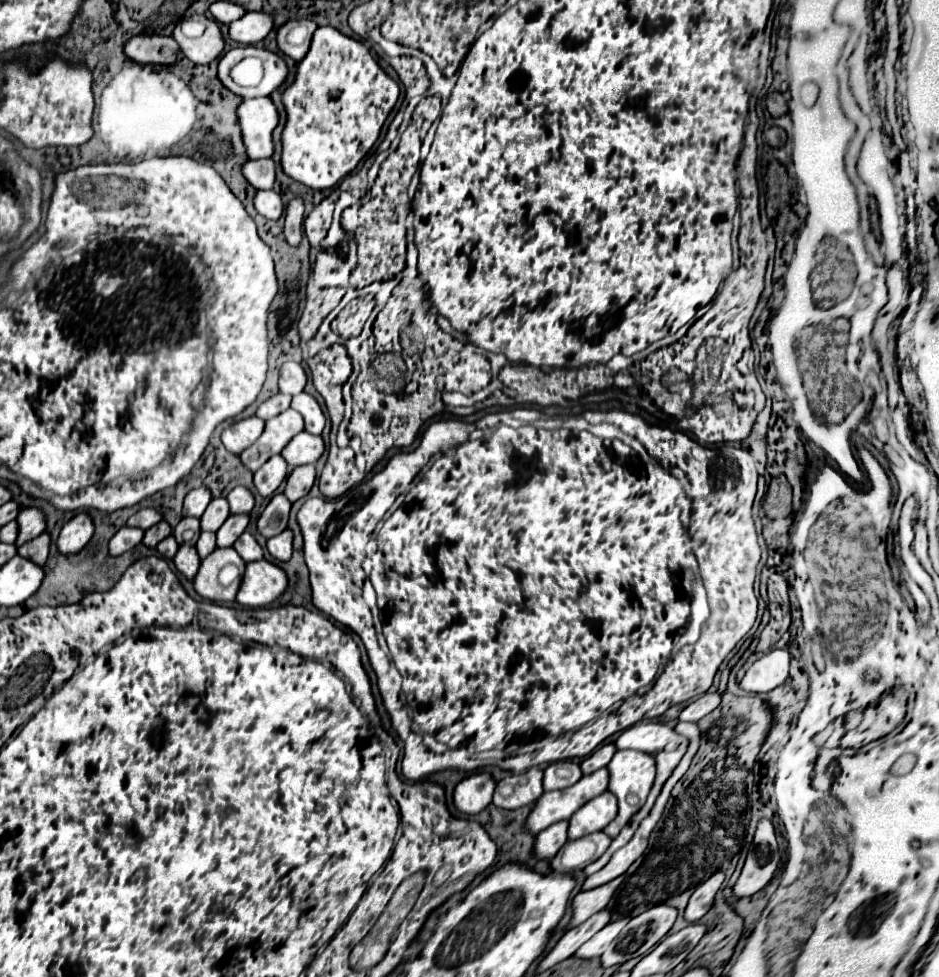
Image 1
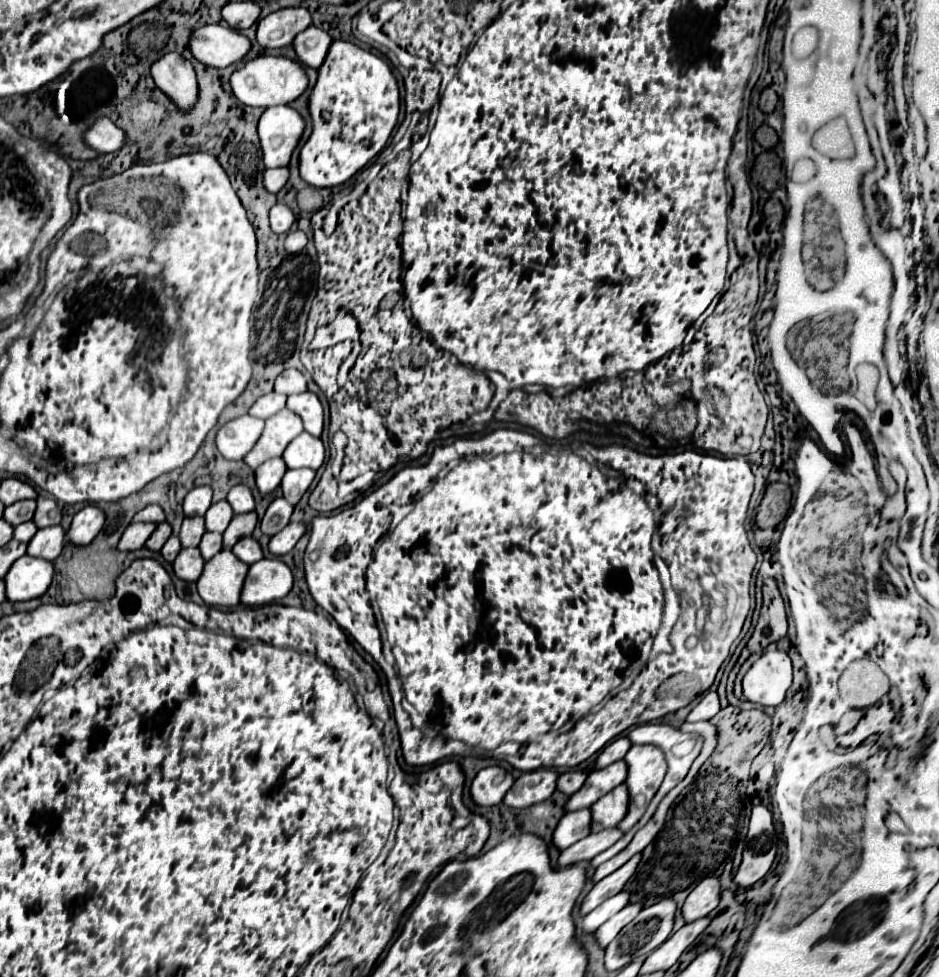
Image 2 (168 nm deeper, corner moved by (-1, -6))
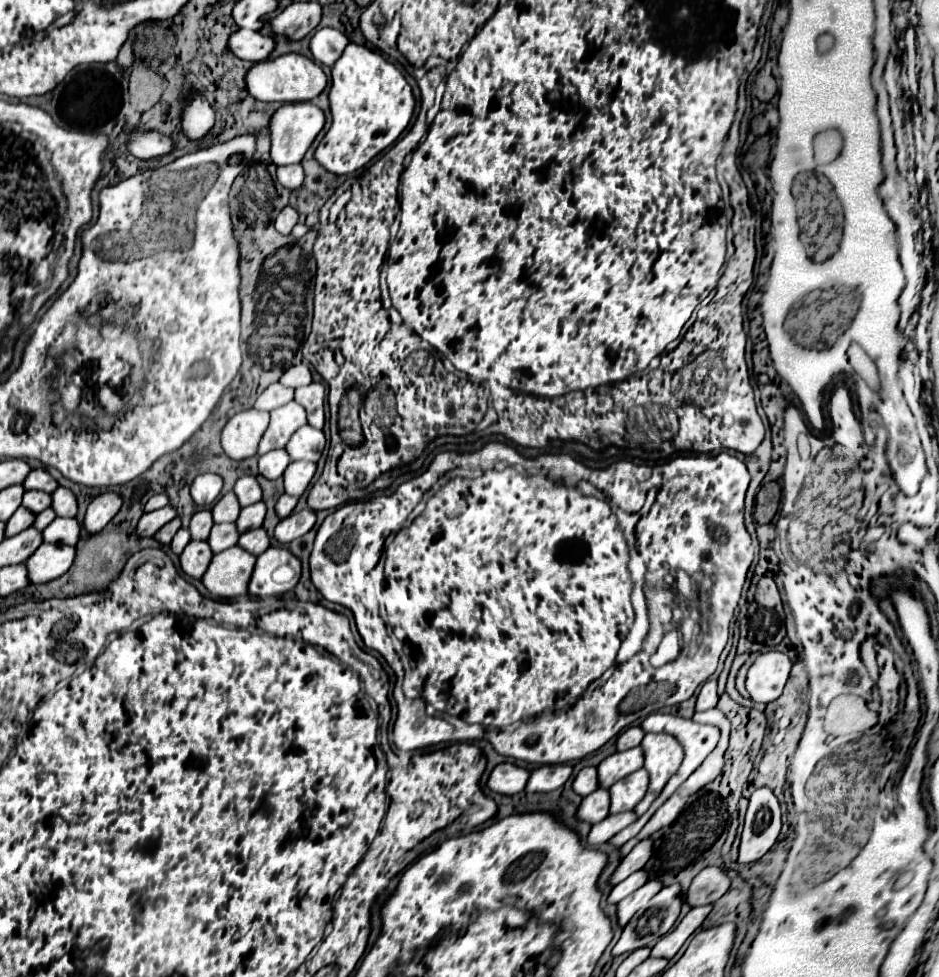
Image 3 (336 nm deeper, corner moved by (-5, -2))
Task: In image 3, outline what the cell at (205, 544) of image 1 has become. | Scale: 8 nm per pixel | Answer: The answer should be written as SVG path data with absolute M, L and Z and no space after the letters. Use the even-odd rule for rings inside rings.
M233 522L231 524L215 524L211 530L211 536L209 536L209 546L217 554L217 552L223 552L223 550L235 546L237 540L239 540L239 532Z

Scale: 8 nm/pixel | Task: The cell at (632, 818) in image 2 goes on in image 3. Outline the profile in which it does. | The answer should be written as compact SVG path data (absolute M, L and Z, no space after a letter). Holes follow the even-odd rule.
M645 734L641 746L645 752L645 770L649 772L651 782L645 798L635 806L637 816L647 812L651 802L659 796L667 780L679 770L683 762L683 746L679 746L677 738L673 738L671 734Z

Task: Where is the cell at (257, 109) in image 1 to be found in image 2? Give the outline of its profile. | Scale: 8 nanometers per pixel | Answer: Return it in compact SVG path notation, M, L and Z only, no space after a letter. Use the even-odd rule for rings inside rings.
M271 106L261 114L257 134L261 140L265 168L279 168L289 164L303 128L303 118L291 106Z

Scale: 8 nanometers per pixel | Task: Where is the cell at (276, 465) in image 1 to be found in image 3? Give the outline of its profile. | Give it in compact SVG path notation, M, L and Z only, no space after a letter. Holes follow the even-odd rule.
M285 448L279 450L271 450L263 456L259 456L259 474L269 478L269 480L277 480L279 476L283 476L285 468L289 466L289 454Z

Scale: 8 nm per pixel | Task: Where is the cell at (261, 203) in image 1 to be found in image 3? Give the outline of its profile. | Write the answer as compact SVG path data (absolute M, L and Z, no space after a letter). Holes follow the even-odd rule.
M285 206L281 212L279 212L279 216L275 218L275 228L277 228L277 232L279 234L291 234L291 230L293 230L293 226L297 224L297 210L293 210L291 206Z

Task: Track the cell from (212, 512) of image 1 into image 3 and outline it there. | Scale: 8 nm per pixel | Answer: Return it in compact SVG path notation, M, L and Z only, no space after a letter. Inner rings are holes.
M229 492L213 506L213 520L215 520L215 524L235 522L239 518L239 512L241 512L241 506L237 502L237 496L233 492Z

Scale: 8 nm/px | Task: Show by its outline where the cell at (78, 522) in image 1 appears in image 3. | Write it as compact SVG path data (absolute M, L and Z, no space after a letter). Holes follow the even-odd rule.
M105 492L93 498L85 514L87 532L93 534L93 532L103 530L113 520L113 516L121 510L121 504L123 504L123 498L117 492Z

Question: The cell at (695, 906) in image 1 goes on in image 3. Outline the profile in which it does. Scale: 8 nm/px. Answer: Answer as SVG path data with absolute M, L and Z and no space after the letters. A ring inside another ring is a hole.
M707 866L703 868L691 882L687 892L687 904L689 906L705 906L717 902L727 890L729 890L729 876L717 868Z

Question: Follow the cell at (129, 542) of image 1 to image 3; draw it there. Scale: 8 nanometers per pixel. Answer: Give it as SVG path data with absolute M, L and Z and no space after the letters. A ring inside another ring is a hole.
M167 504L165 508L159 508L155 512L149 512L149 514L143 514L141 520L139 520L139 526L137 526L137 534L141 538L147 538L147 536L153 536L157 530L161 530L167 522L171 522L173 518L177 516L177 510Z

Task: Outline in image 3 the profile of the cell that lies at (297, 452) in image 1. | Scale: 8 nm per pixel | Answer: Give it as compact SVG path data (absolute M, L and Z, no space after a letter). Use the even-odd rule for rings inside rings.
M309 424L301 426L289 440L287 452L291 460L311 460L317 462L325 448L325 434Z

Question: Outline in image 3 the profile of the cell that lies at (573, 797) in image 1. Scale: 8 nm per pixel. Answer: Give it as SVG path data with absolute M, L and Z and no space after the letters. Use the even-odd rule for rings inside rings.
M641 746L629 748L623 752L615 752L607 756L599 766L599 784L601 788L611 788L617 780L629 776L631 772L643 768L643 750Z

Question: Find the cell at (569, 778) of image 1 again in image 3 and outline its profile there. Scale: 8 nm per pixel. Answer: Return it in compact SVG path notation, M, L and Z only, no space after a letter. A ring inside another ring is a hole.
M589 766L589 768L583 768L575 780L573 780L573 790L579 794L579 796L587 796L591 792L595 792L599 788L599 782L597 782L597 768Z

